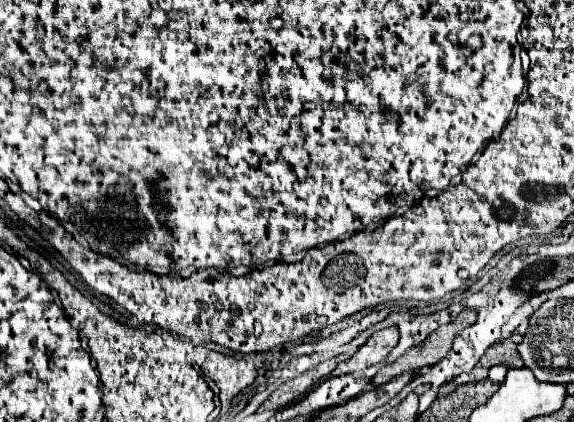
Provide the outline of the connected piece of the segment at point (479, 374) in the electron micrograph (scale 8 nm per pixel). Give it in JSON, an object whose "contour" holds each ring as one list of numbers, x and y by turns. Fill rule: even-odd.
{"contour":[[513,334,513,336,509,336,507,340,503,340,503,342,497,342,495,346,491,346,489,350,487,350,487,354,483,354,483,358,481,358,481,362,475,366,475,370,471,372,471,374,461,374,461,378,455,378,451,384,445,384,445,386,441,386,441,396,443,394,447,394,447,392,451,392,453,388,457,388,459,384,467,384,467,382,479,382,479,380,483,380,483,378,487,378,487,370,491,368,491,366,495,366,495,364,505,364,505,366,509,366,509,368,521,368,523,366,523,360,521,360,521,356,519,356,519,352,517,352,517,344,521,342,521,338,517,336,517,334]]}

